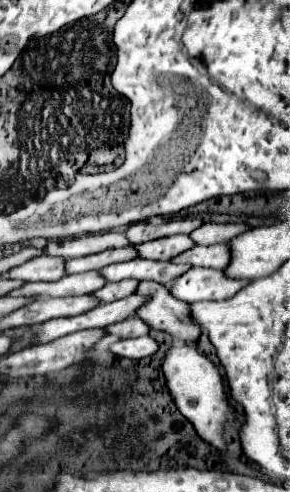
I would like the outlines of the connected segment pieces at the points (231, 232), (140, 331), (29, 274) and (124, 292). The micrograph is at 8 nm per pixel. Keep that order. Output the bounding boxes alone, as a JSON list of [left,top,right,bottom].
[[190,223,250,245],[106,317,150,337],[2,257,66,281],[94,279,140,303]]

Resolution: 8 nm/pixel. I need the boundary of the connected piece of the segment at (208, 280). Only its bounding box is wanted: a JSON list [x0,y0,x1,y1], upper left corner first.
[170,267,250,303]

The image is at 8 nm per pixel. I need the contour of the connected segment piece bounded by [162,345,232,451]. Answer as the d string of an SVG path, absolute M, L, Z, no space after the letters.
M174 345L166 353L162 369L164 369L164 375L166 375L166 385L168 385L168 389L174 397L180 413L188 421L192 421L194 429L198 431L198 435L204 441L208 441L210 445L224 451L226 445L224 445L222 433L224 433L224 427L228 425L228 421L232 419L232 407L224 399L222 379L220 379L218 369L214 367L214 363L210 359L206 359L204 355L200 355L196 347Z

